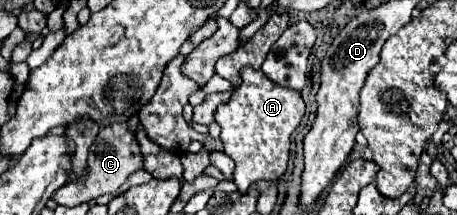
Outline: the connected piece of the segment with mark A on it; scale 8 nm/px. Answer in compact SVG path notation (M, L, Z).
M243 68L243 82L233 90L231 98L215 112L215 122L221 126L221 142L227 156L235 162L233 180L239 192L257 180L279 180L287 168L291 134L305 114L301 94L291 88L273 84L261 70Z

